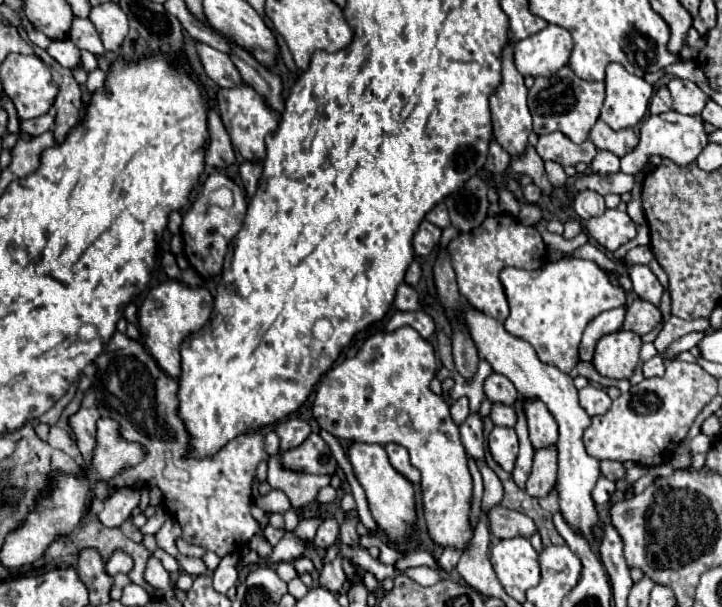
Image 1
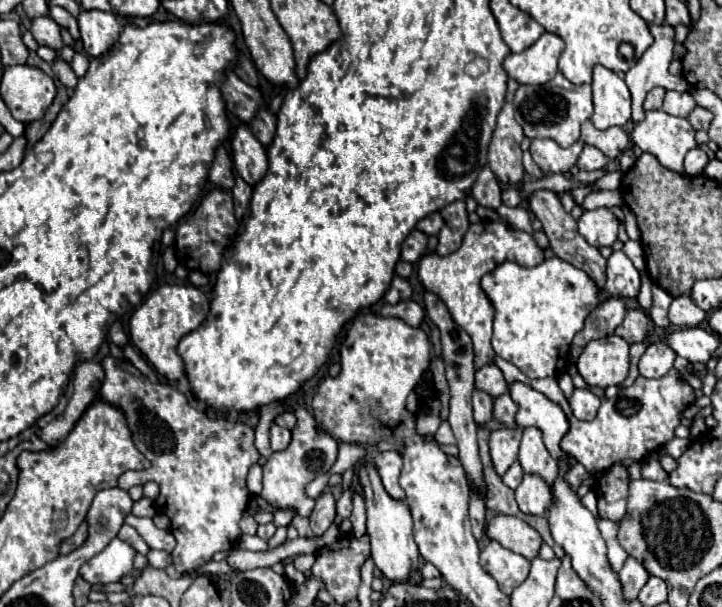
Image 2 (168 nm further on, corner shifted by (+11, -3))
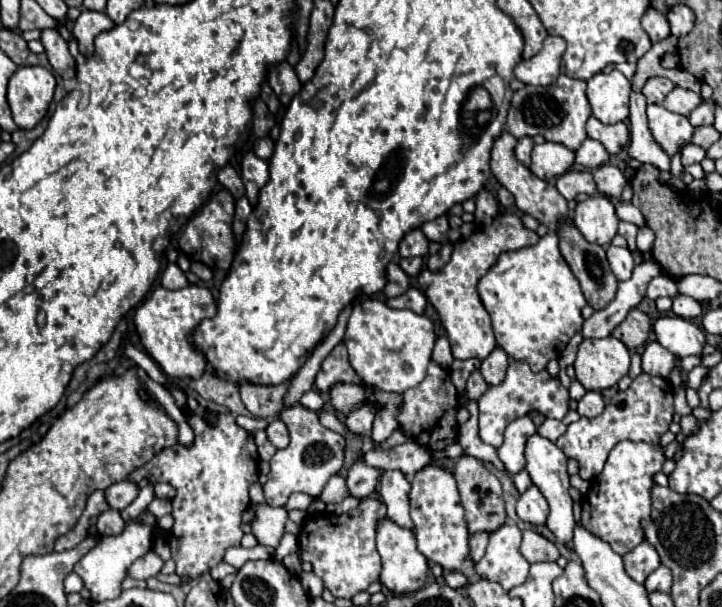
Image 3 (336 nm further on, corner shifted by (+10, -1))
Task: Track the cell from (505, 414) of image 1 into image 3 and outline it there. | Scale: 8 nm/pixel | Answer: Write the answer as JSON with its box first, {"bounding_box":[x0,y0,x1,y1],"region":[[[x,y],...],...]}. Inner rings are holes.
{"bounding_box":[467,370,487,400],"region":[[[475,370],[471,376],[469,376],[469,380],[467,380],[467,398],[469,400],[479,400],[485,392],[487,392],[487,384],[485,384],[485,380],[481,378],[481,372],[479,370]]]}

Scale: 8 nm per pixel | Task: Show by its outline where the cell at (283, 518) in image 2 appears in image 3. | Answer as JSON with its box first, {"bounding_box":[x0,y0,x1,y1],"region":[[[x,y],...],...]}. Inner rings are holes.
{"bounding_box":[285,494,313,510],"region":[[[291,494],[289,502],[285,504],[285,508],[287,510],[295,510],[295,508],[297,510],[307,510],[311,502],[313,502],[313,498],[309,494]]]}

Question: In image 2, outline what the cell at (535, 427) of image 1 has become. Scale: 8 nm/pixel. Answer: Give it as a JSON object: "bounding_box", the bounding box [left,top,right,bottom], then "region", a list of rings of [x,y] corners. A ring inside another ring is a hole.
{"bounding_box":[518,428,558,488],"region":[[[538,428],[524,430],[524,436],[520,442],[520,452],[518,452],[518,462],[526,474],[540,476],[552,488],[552,484],[558,476],[558,462],[546,450]]]}

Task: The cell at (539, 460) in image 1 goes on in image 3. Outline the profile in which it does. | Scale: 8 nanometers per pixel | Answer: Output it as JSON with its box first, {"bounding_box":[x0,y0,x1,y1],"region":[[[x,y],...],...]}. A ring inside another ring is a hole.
{"bounding_box":[517,486,549,524],"region":[[[529,486],[517,502],[517,516],[529,524],[545,524],[549,506],[537,486]]]}

